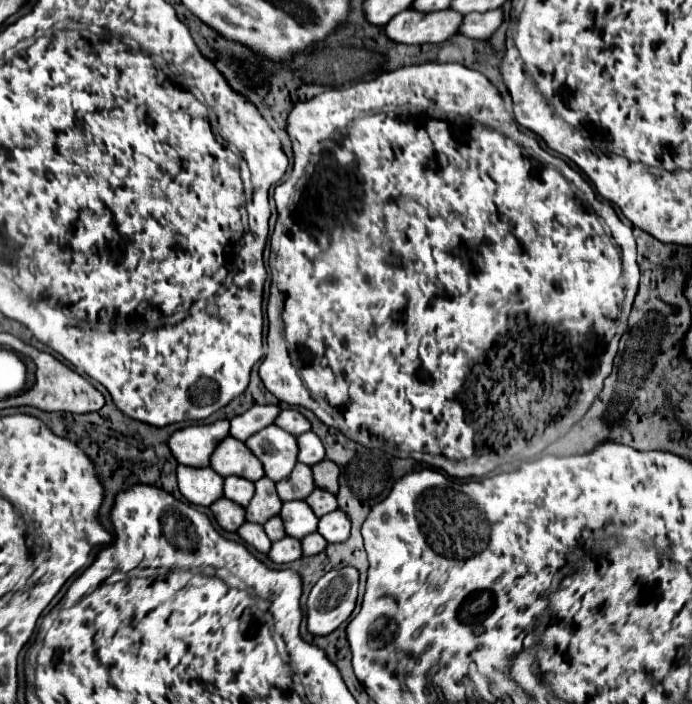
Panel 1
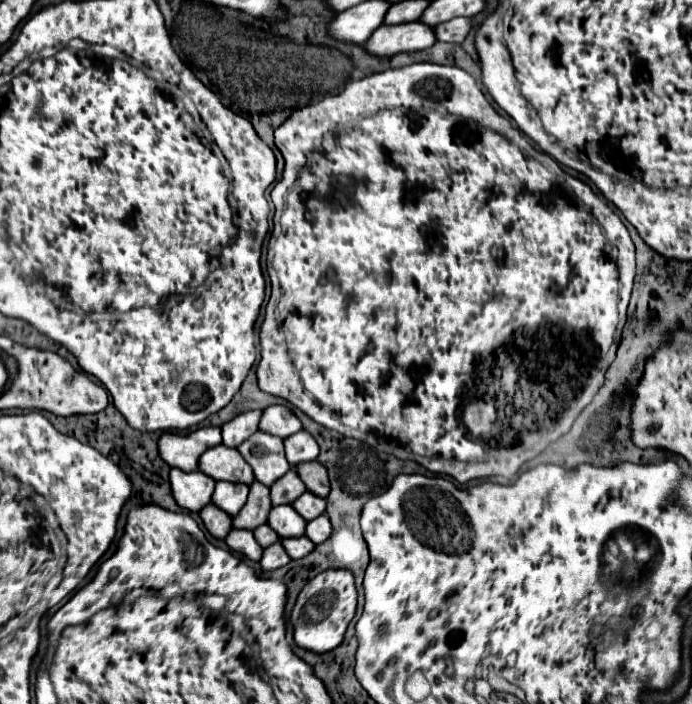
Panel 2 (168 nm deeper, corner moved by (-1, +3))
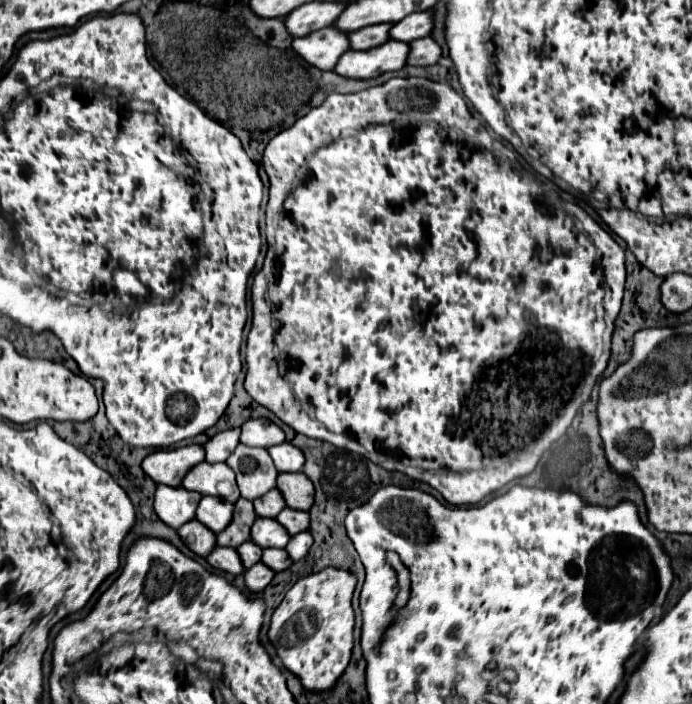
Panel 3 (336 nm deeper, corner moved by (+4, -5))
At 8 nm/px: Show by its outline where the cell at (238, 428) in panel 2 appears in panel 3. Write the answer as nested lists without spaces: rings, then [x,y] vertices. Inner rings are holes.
[[[228,428],[224,432],[218,432],[204,444],[206,460],[208,462],[226,462],[226,458],[234,452],[234,448],[238,444],[240,444],[240,428]]]

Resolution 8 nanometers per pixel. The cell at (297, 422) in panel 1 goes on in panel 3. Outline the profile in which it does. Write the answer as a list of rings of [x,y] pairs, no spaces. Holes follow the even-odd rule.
[[[254,418],[242,424],[242,436],[240,442],[246,446],[260,446],[260,444],[282,444],[286,440],[284,432],[280,426],[266,418]]]

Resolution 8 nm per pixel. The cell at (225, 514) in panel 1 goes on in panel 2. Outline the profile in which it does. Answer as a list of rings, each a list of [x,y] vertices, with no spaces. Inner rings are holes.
[[[207,504],[207,506],[199,512],[199,516],[201,516],[205,528],[209,530],[209,534],[211,534],[213,538],[223,540],[223,538],[229,534],[229,530],[231,530],[231,516],[225,516],[225,512],[219,510],[217,506]]]

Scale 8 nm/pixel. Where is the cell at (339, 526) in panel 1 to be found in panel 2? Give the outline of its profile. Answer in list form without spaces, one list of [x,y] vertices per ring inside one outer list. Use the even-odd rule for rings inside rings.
[[[323,514],[323,516],[307,522],[305,536],[307,536],[309,540],[313,540],[313,544],[325,542],[325,540],[331,536],[331,522],[329,522],[329,518]]]

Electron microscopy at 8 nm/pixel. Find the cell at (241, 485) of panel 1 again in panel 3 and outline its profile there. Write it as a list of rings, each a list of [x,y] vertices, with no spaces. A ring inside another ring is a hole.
[[[204,496],[198,504],[196,510],[196,518],[208,526],[212,532],[222,532],[230,520],[232,520],[232,512],[234,512],[234,504],[226,502],[218,496]]]

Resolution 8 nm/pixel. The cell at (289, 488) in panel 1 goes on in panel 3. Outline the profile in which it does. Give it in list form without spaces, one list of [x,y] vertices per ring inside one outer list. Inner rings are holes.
[[[274,488],[266,496],[254,500],[254,510],[262,518],[276,518],[278,512],[284,508],[286,508],[286,500],[278,488]]]

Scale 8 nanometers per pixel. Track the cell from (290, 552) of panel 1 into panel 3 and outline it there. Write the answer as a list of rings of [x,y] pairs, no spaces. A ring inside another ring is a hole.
[[[258,562],[254,564],[246,574],[244,574],[244,580],[246,580],[246,586],[252,590],[252,592],[260,592],[264,590],[274,578],[274,570],[268,568],[264,562]]]

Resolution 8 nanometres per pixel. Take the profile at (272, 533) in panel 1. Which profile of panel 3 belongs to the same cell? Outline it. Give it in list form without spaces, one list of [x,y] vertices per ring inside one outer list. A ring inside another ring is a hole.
[[[252,540],[244,542],[244,544],[238,546],[236,550],[238,550],[238,554],[242,556],[246,570],[248,570],[250,566],[254,566],[256,562],[260,562],[260,558],[262,558],[262,548],[258,548],[258,544],[254,544]]]

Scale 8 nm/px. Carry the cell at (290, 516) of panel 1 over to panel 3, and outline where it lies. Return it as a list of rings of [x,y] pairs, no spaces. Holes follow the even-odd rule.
[[[256,518],[252,526],[252,538],[260,548],[286,548],[290,542],[290,534],[286,528],[274,518]]]

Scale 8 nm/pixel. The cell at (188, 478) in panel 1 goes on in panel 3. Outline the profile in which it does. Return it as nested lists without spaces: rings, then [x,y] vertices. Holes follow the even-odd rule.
[[[158,484],[154,496],[154,510],[162,522],[166,522],[172,528],[180,528],[196,516],[200,498],[200,492],[190,492],[184,486],[172,488],[166,484]]]

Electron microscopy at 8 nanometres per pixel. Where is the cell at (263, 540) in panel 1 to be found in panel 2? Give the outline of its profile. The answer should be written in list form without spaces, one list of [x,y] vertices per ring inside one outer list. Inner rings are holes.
[[[231,530],[225,538],[227,546],[235,552],[241,552],[243,556],[247,556],[249,560],[255,560],[259,562],[261,560],[261,554],[263,554],[263,548],[257,544],[253,532],[249,530]]]

